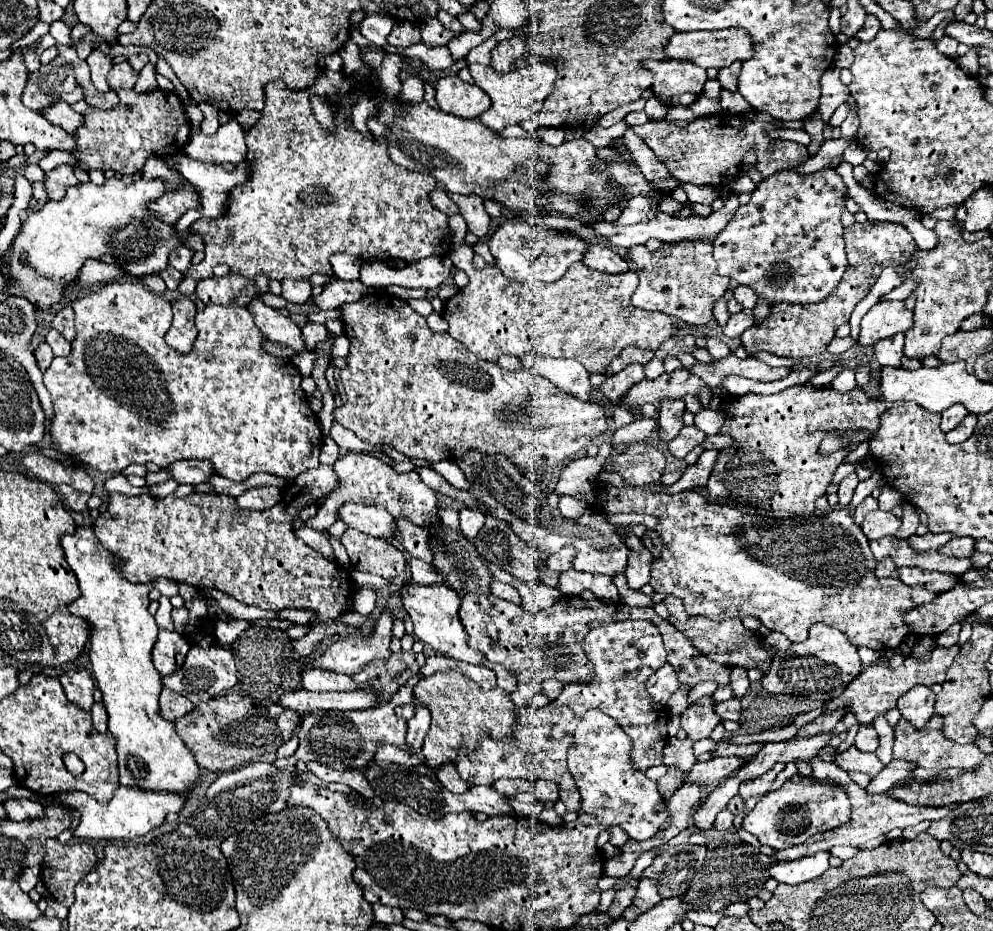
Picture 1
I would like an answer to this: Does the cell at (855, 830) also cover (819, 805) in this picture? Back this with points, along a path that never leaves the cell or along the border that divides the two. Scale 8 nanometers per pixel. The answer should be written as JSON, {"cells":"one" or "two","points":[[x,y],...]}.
{"cells":"two","points":[[777,851],[802,845],[817,833],[837,829],[844,825],[844,823],[851,821],[853,819],[853,812],[851,811],[851,801],[845,788]]}

